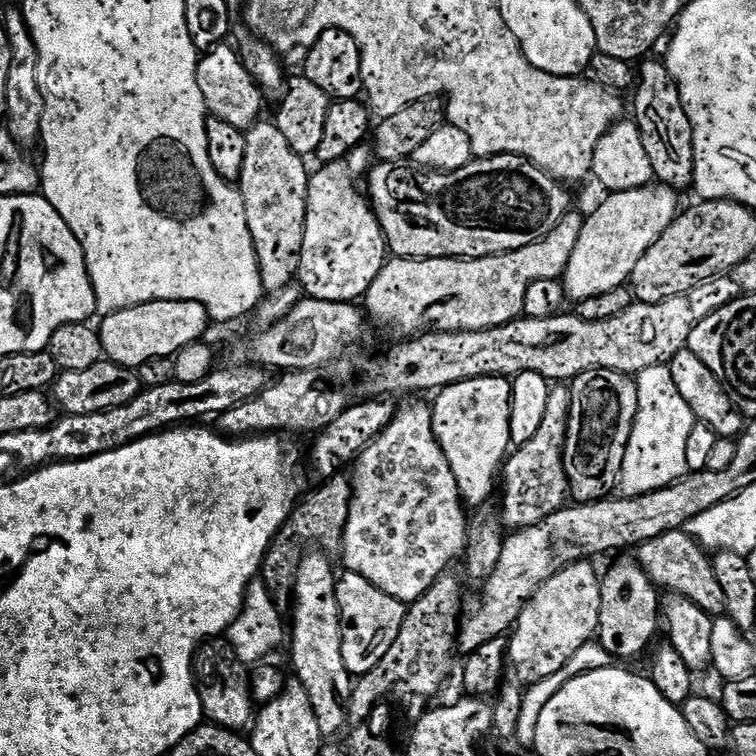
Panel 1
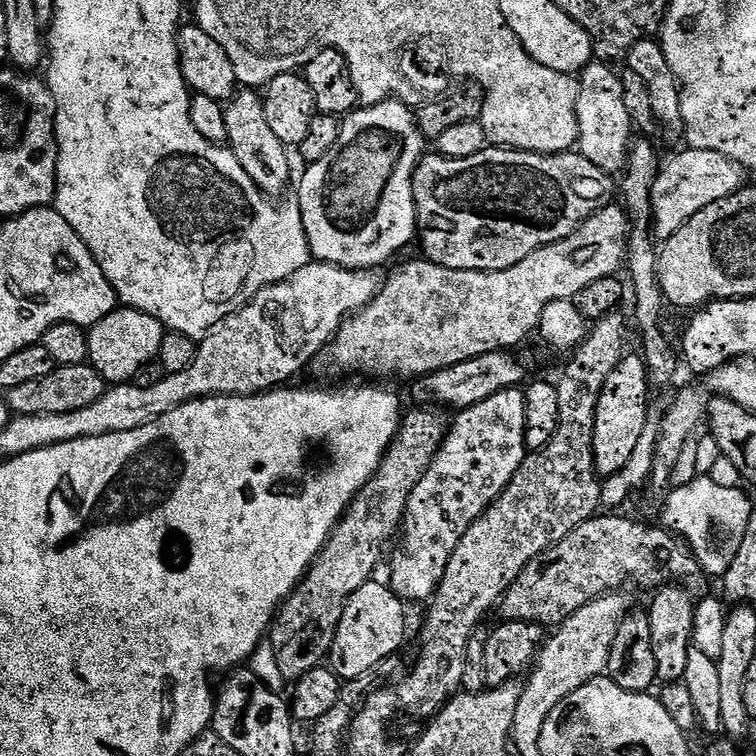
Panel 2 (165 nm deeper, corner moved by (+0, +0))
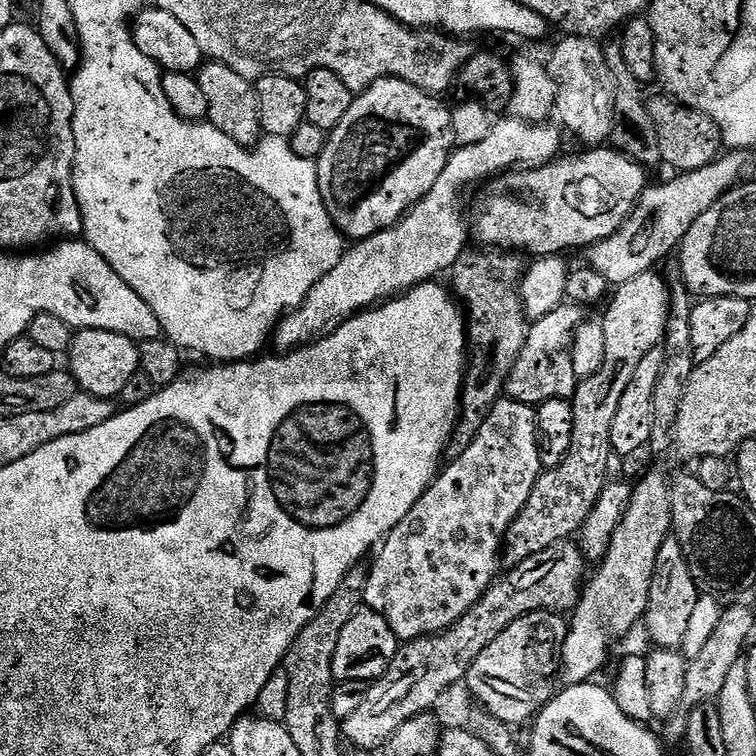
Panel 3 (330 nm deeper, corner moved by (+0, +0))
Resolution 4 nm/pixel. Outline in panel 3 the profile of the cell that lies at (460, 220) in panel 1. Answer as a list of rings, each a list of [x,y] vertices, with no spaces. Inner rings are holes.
[[[596,146],[585,156],[561,155],[549,164],[521,166],[501,172],[483,185],[476,205],[470,208],[470,232],[481,245],[492,250],[515,250],[529,252],[529,257],[560,256],[571,248],[587,249],[589,246],[610,238],[618,231],[628,215],[636,209],[636,203],[645,188],[649,187],[649,173],[628,156],[611,146]]]

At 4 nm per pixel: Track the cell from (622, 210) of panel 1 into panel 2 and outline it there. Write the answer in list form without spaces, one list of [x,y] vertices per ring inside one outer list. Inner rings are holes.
[[[688,146],[685,152],[672,156],[660,165],[660,172],[652,187],[652,223],[657,237],[667,238],[674,235],[698,210],[730,198],[730,194],[745,187],[746,172],[736,161],[718,154],[714,150],[702,150]]]

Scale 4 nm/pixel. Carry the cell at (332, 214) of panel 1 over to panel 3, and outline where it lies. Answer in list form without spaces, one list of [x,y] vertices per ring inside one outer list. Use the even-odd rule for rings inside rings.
[[[393,76],[375,80],[353,99],[346,118],[328,133],[326,146],[316,161],[318,190],[334,226],[349,241],[365,240],[396,224],[438,182],[438,174],[446,166],[454,141],[452,108],[434,95]]]

